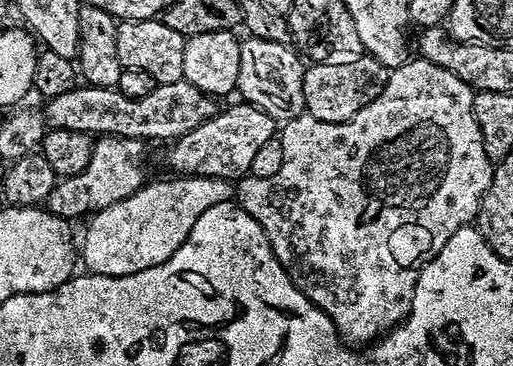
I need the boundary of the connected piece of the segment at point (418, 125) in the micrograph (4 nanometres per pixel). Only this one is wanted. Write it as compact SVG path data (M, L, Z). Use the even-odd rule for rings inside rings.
M422 56L412 57L405 65L390 71L387 76L387 83L377 96L357 116L353 116L347 122L326 122L317 120L312 114L303 113L293 120L282 123L281 133L278 135L281 148L285 148L285 164L274 176L264 178L252 178L244 176L237 182L237 202L243 207L257 224L265 232L265 236L271 245L271 251L277 256L277 260L287 270L287 275L297 284L299 291L311 301L314 306L321 308L333 320L333 324L339 330L339 337L348 343L367 342L371 344L380 336L398 326L408 314L411 313L415 285L419 279L419 273L423 265L457 232L457 228L470 226L476 221L479 206L483 202L485 192L491 183L491 172L493 164L489 156L485 156L485 144L481 140L481 128L477 128L477 116L473 116L473 100L475 94L471 87L465 84L453 72L441 68L437 64L427 62Z

